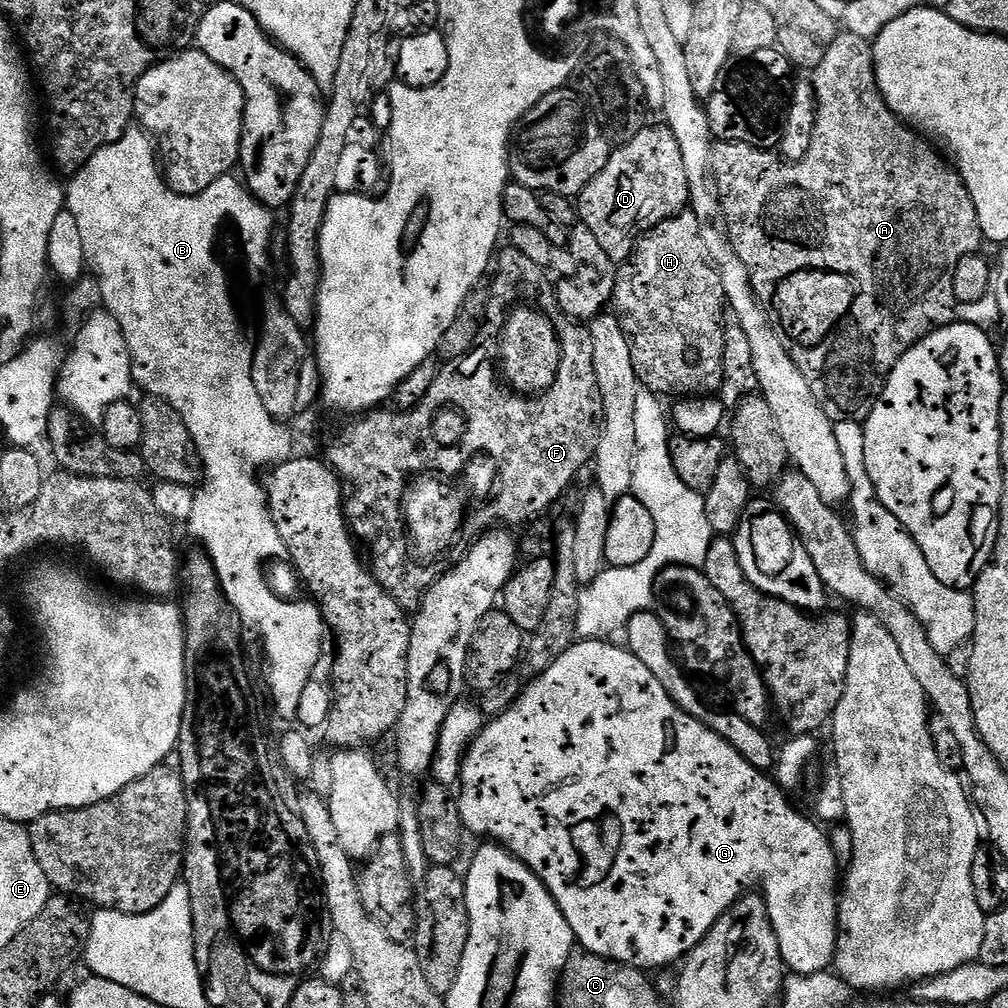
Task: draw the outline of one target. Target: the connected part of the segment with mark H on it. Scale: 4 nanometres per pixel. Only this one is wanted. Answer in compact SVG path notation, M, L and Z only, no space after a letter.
M685 210L676 216L672 216L669 220L663 220L661 224L654 226L646 235L637 240L636 249L632 251L627 260L619 265L616 273L612 304L614 305L614 315L620 320L621 328L628 336L629 346L632 347L634 374L637 375L639 383L647 391L655 392L661 398L667 398L667 396L674 396L673 398L711 397L713 394L719 393L724 381L724 314L726 301L722 290L720 272L716 269L711 258L708 257L706 242L702 238L704 227L705 225L701 224L698 217L691 210Z

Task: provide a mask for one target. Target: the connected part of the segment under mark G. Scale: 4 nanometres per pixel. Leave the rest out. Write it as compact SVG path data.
M581 639L579 642L570 645L566 650L566 654L562 654L562 658L555 660L545 672L539 673L533 680L536 681L520 697L517 695L505 712L489 719L481 732L476 736L476 740L468 745L458 781L458 789L460 788L460 792L458 791L458 803L464 827L471 835L473 832L476 836L484 836L480 838L487 838L489 841L499 844L501 848L507 848L513 856L518 857L541 880L546 886L546 890L554 898L558 910L562 910L562 914L572 931L575 943L583 951L593 952L607 960L617 960L619 964L628 964L631 968L639 968L641 970L664 968L667 964L674 963L675 960L676 963L683 961L692 948L698 946L698 942L702 942L702 938L712 929L714 922L718 922L718 918L722 918L722 914L726 914L726 910L731 908L741 896L745 895L746 890L759 889L768 907L770 922L774 926L774 934L778 934L778 946L780 947L780 956L784 960L785 969L789 973L798 976L809 976L810 974L829 971L830 965L836 959L836 914L838 911L838 872L836 876L838 865L834 858L834 850L830 850L828 832L815 819L809 818L807 820L794 805L788 804L787 798L784 797L787 796L785 789L781 788L769 773L760 772L754 766L750 766L750 762L746 762L746 758L742 758L742 754L738 754L738 750L734 750L734 746L730 746L721 736L711 732L700 720L685 714L670 698L670 694L666 694L662 682L658 682L658 678L654 678L654 674L650 674L650 670L646 670L646 666L642 666L642 662L638 662L638 658L633 652L612 646L608 644L607 639Z

